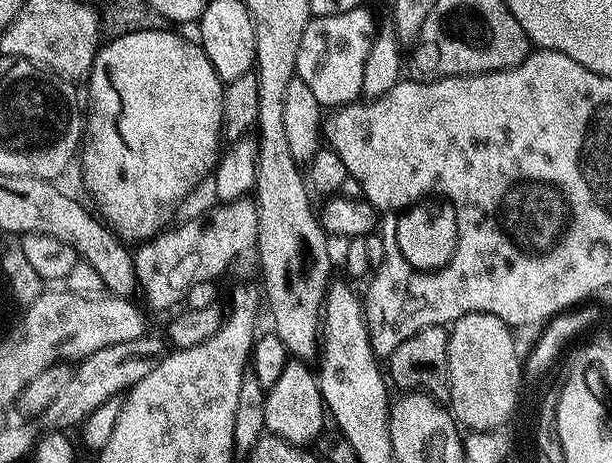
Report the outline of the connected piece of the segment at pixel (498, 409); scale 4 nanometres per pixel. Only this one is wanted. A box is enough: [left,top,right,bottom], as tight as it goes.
[446,312,524,430]

